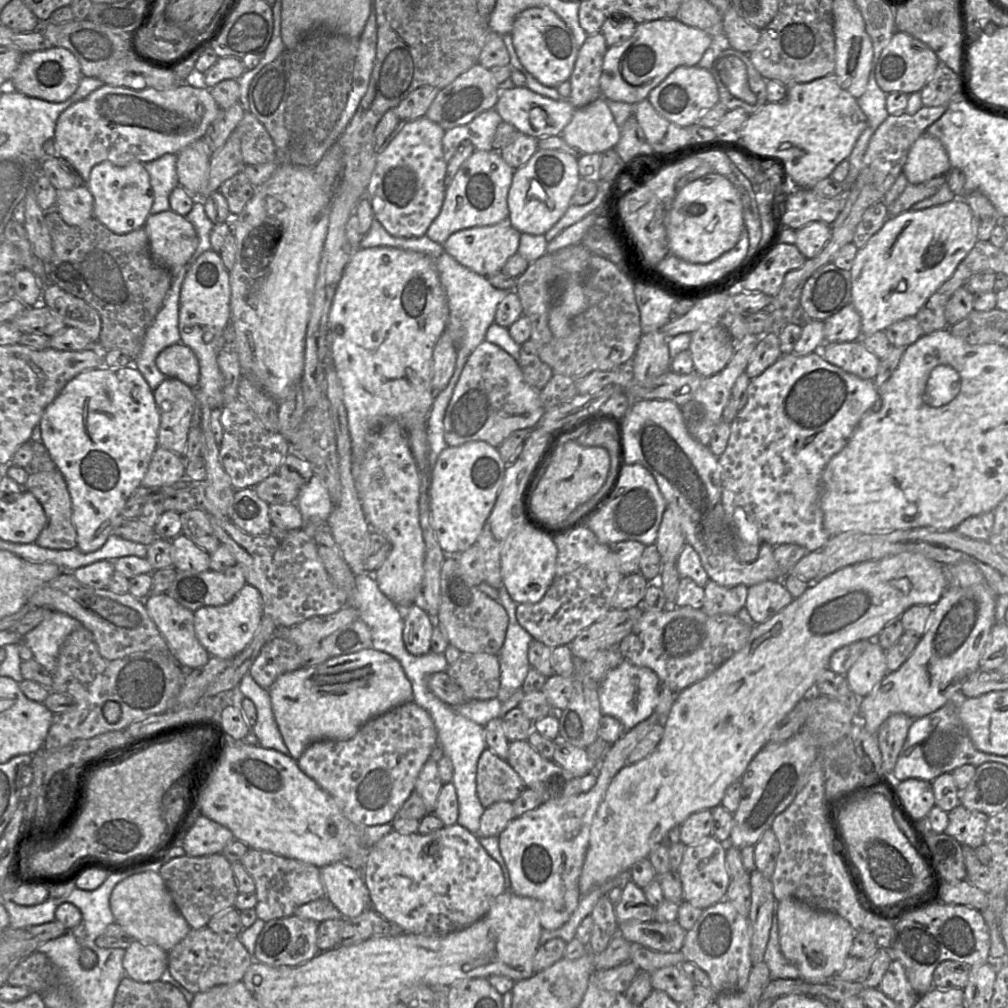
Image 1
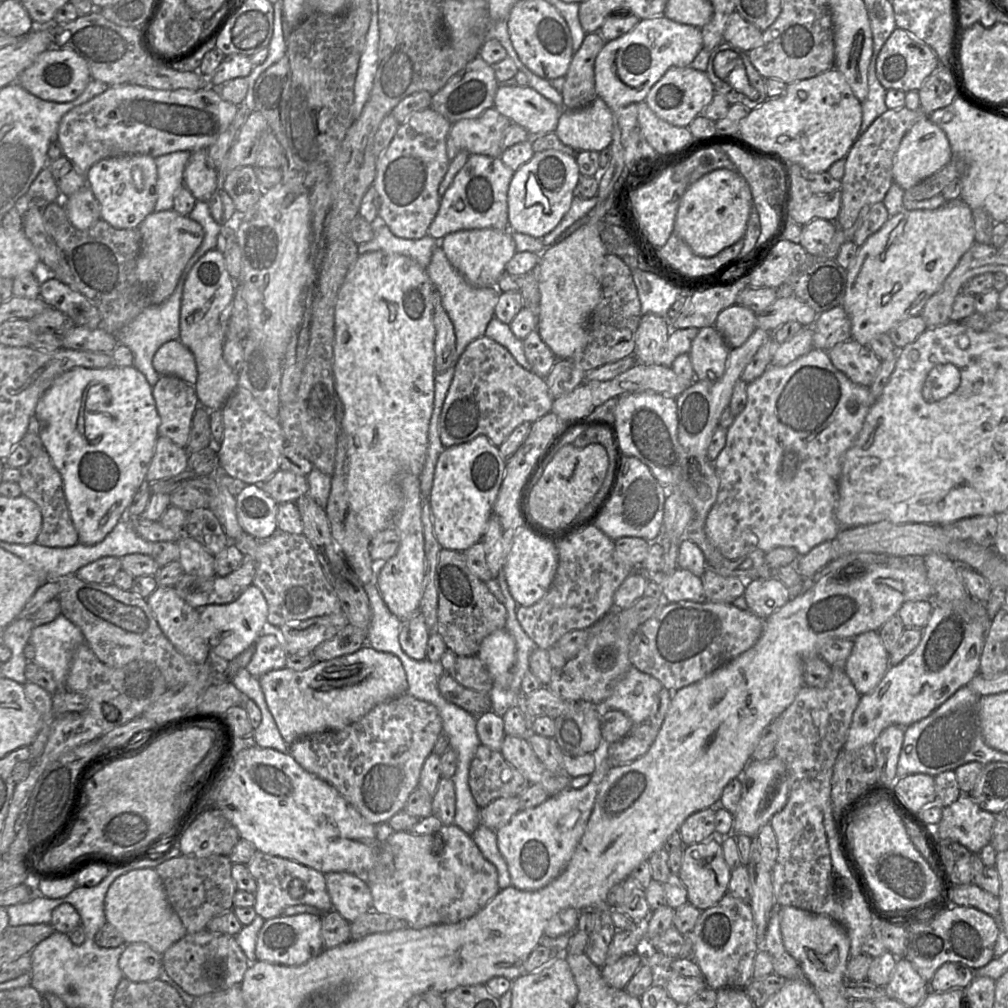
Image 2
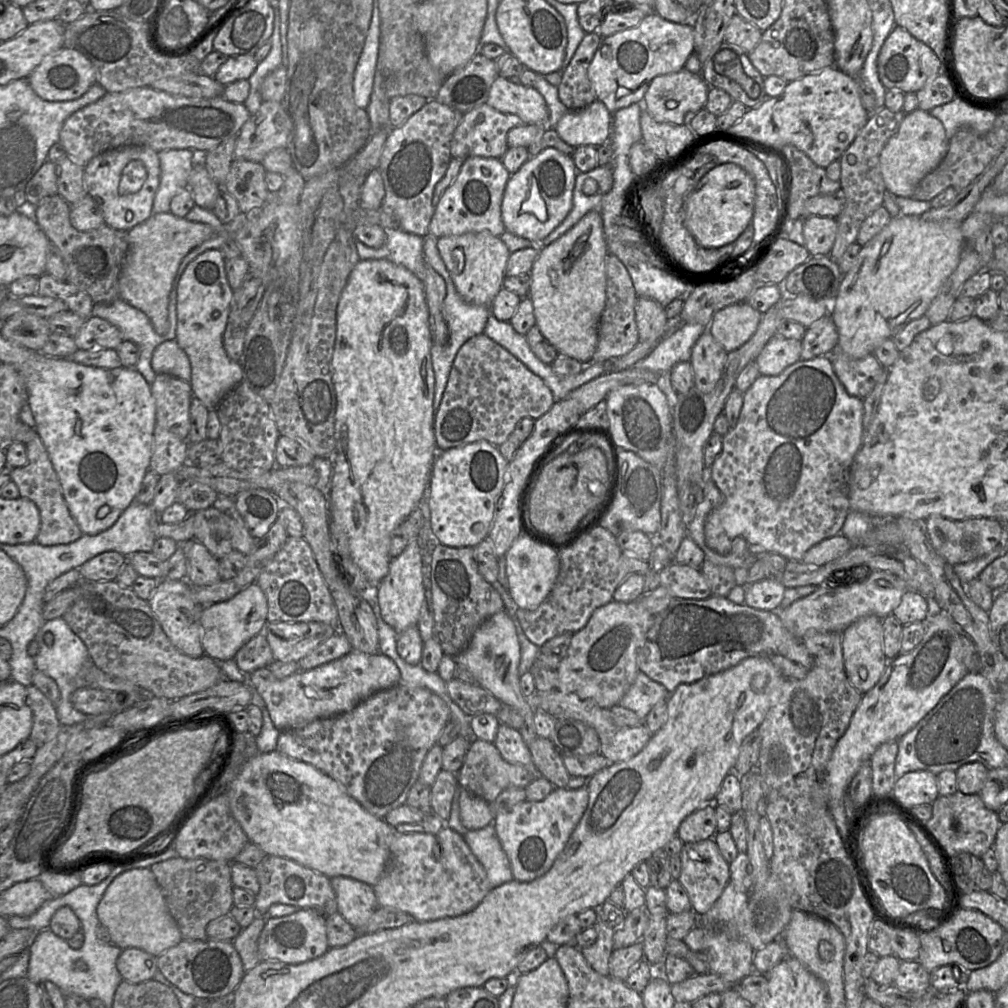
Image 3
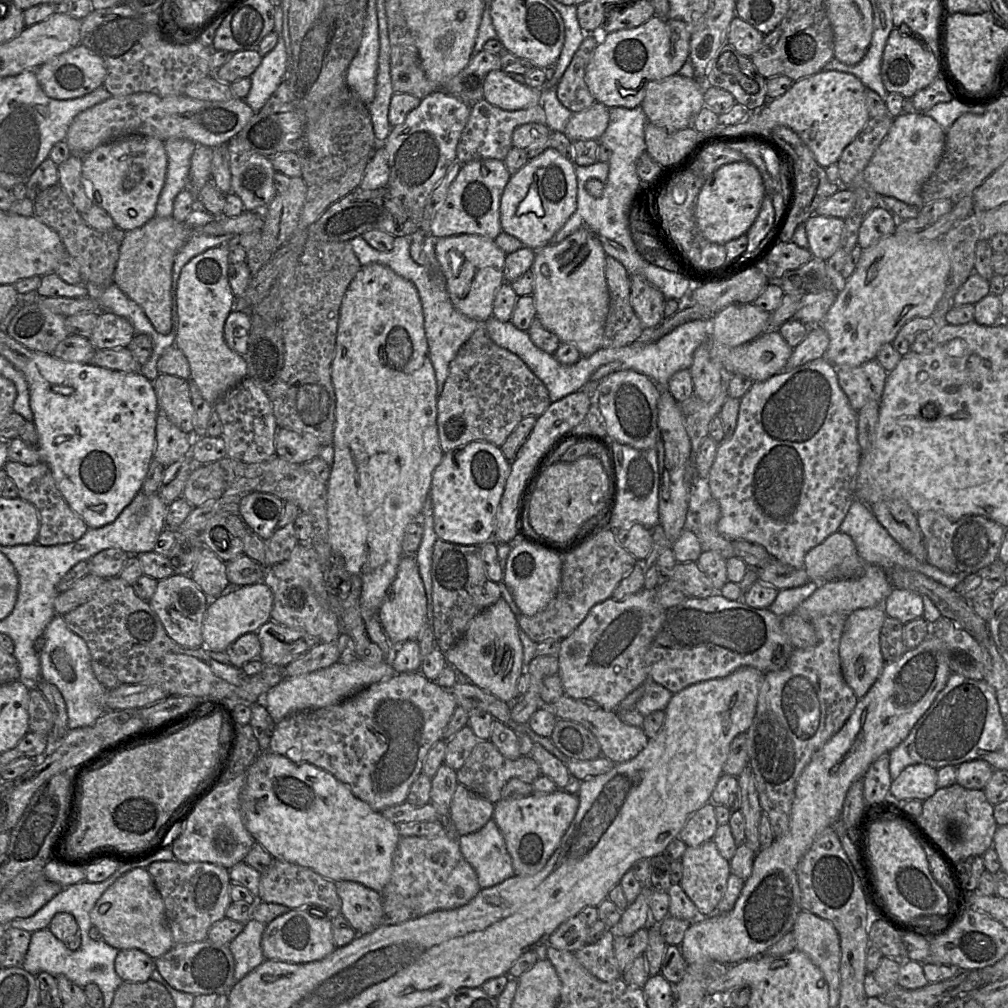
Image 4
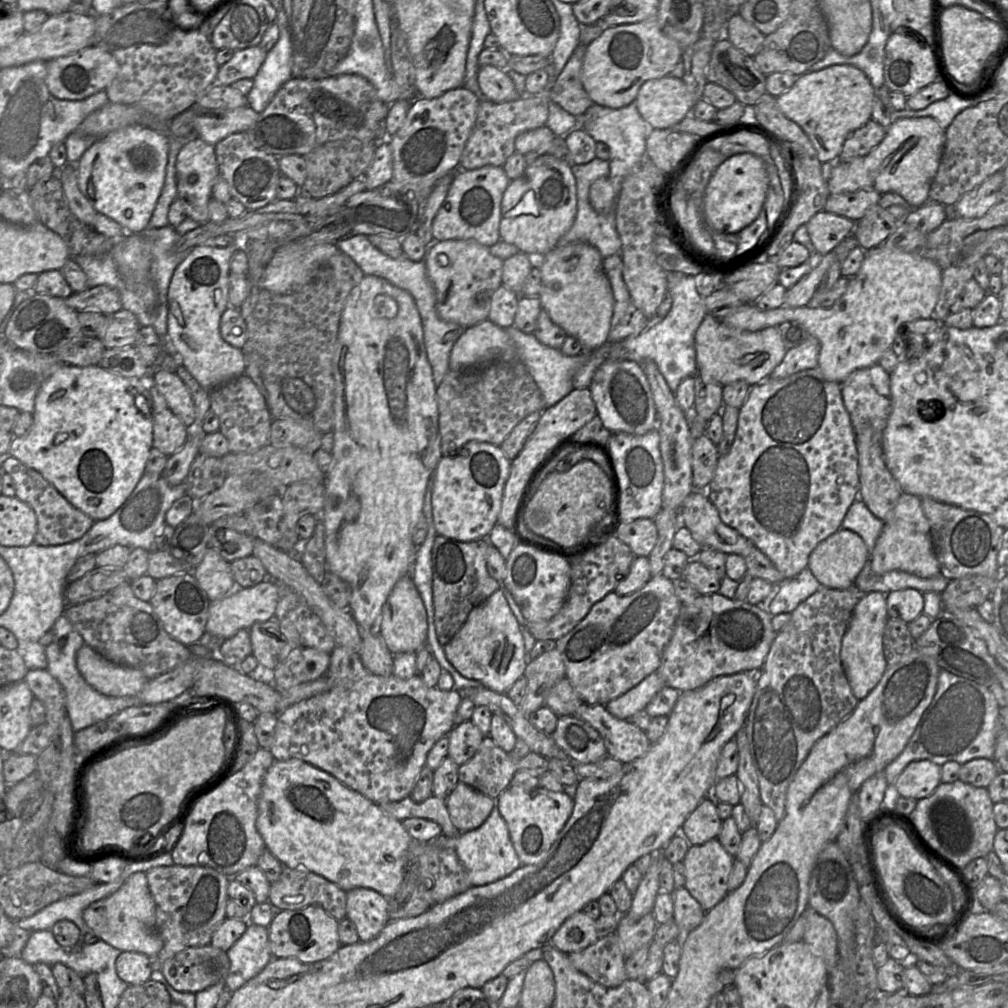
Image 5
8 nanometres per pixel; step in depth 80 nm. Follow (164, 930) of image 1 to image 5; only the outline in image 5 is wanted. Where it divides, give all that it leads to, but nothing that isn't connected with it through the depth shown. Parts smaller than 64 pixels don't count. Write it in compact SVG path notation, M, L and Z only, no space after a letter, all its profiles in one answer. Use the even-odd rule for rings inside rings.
M145 872L131 874L117 891L85 908L82 916L99 939L121 952L139 952L153 959L163 947L163 940L156 931L156 905Z

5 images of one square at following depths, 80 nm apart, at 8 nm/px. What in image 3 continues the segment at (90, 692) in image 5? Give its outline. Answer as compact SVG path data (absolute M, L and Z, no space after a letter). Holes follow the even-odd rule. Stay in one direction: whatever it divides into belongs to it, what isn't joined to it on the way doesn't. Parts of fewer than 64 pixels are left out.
M62 617L46 621L34 639L39 644L39 652L33 657L36 669L51 677L60 691L60 701L54 705L59 723L66 726L82 723L87 715L74 709L70 698L77 689L85 687L82 667L90 659L86 645Z

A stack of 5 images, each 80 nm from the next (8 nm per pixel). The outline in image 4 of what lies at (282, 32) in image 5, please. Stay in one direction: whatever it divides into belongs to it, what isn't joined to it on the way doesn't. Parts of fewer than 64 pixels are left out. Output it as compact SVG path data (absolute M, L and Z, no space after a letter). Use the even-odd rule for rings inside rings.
M275 9L274 30L277 35L276 46L264 57L250 76L251 87L244 101L256 113L277 89L287 75L287 53L282 36L283 12Z

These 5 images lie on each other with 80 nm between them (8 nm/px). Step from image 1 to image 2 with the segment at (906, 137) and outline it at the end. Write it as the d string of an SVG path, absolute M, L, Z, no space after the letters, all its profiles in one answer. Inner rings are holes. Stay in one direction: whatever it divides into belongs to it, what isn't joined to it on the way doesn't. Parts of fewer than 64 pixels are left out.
M905 106L899 109L887 109L870 127L862 133L847 153L845 172L841 179L842 203L835 220L838 230L845 235L845 241L853 241L853 236L863 223L871 207L883 202L893 181L893 161L901 140L908 130L920 119L928 118L921 108L909 110Z

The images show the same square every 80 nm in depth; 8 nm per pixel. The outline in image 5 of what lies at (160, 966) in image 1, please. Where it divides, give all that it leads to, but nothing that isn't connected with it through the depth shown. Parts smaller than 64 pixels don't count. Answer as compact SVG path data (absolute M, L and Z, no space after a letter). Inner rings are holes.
M133 951L121 952L115 961L118 977L128 985L140 985L148 981L155 967L153 959Z

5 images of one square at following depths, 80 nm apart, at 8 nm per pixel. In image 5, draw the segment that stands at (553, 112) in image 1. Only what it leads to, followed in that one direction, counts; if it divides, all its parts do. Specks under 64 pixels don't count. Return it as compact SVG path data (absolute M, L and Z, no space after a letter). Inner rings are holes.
M492 65L479 67L477 80L481 92L494 103L509 102L520 97L508 74Z

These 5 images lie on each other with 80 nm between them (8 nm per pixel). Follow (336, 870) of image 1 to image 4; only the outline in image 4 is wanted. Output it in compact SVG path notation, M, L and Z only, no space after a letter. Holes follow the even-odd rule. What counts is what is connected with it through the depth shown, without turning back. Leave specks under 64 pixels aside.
M353 881L335 882L344 916L358 935L372 932L380 925L384 898L380 892Z

